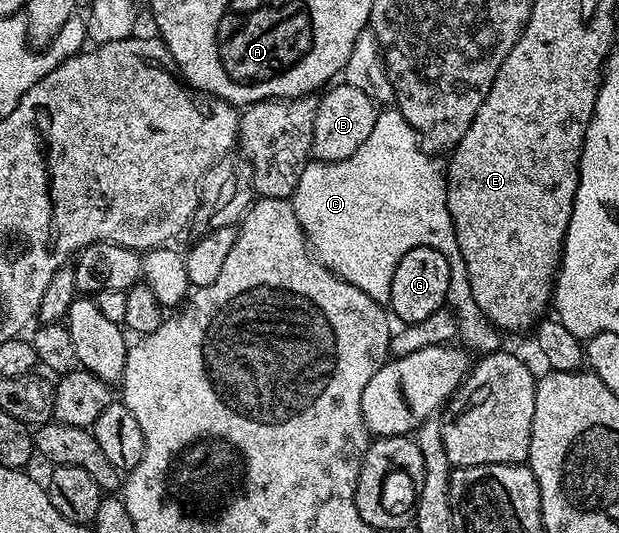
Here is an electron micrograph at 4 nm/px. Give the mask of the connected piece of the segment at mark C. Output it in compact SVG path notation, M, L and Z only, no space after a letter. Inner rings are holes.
M384 109L376 116L376 124L374 129L370 129L370 137L366 137L366 141L362 141L362 145L358 148L358 153L354 153L350 157L346 157L337 163L322 163L319 161L309 162L308 166L304 168L304 177L302 180L302 195L304 191L304 211L302 207L302 218L300 224L304 230L304 238L307 246L310 248L313 255L320 260L324 266L329 267L331 271L340 279L346 280L350 285L354 285L358 289L362 289L366 293L366 297L370 297L378 304L384 305L388 303L390 297L390 285L394 277L394 269L398 265L398 261L406 253L410 253L410 249L415 247L429 247L430 249L438 249L446 257L446 261L452 270L450 273L450 286L447 289L447 297L445 302L452 310L453 315L458 323L459 340L466 343L464 344L469 350L481 354L488 354L490 352L498 351L503 348L502 343L503 334L499 328L493 326L478 309L477 302L472 299L472 290L470 289L470 277L466 273L466 261L462 257L462 249L458 247L458 237L454 233L454 221L450 217L450 209L448 208L448 184L446 182L445 172L435 163L433 156L425 151L420 146L420 139L416 136L416 131L406 121L406 117L402 117L399 109Z

